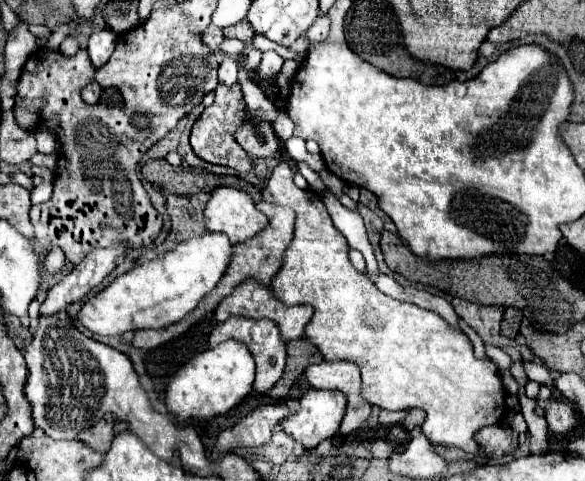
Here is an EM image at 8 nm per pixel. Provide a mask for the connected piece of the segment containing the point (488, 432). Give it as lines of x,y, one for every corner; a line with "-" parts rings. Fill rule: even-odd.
488,425
480,429
474,439
484,455
488,455
488,459
510,455
518,445
518,437
514,439
514,433
508,425

